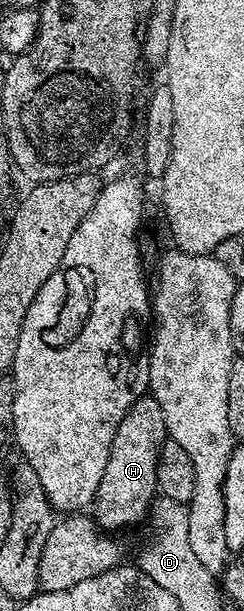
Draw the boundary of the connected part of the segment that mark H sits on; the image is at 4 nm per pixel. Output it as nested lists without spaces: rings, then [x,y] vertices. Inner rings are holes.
[[[149,395],[139,397],[136,403],[132,403],[124,419],[120,419],[120,427],[116,427],[108,467],[104,467],[100,487],[94,496],[92,516],[103,531],[118,531],[114,529],[126,529],[137,521],[147,520],[158,493],[158,446],[165,440],[166,424],[160,403]]]

